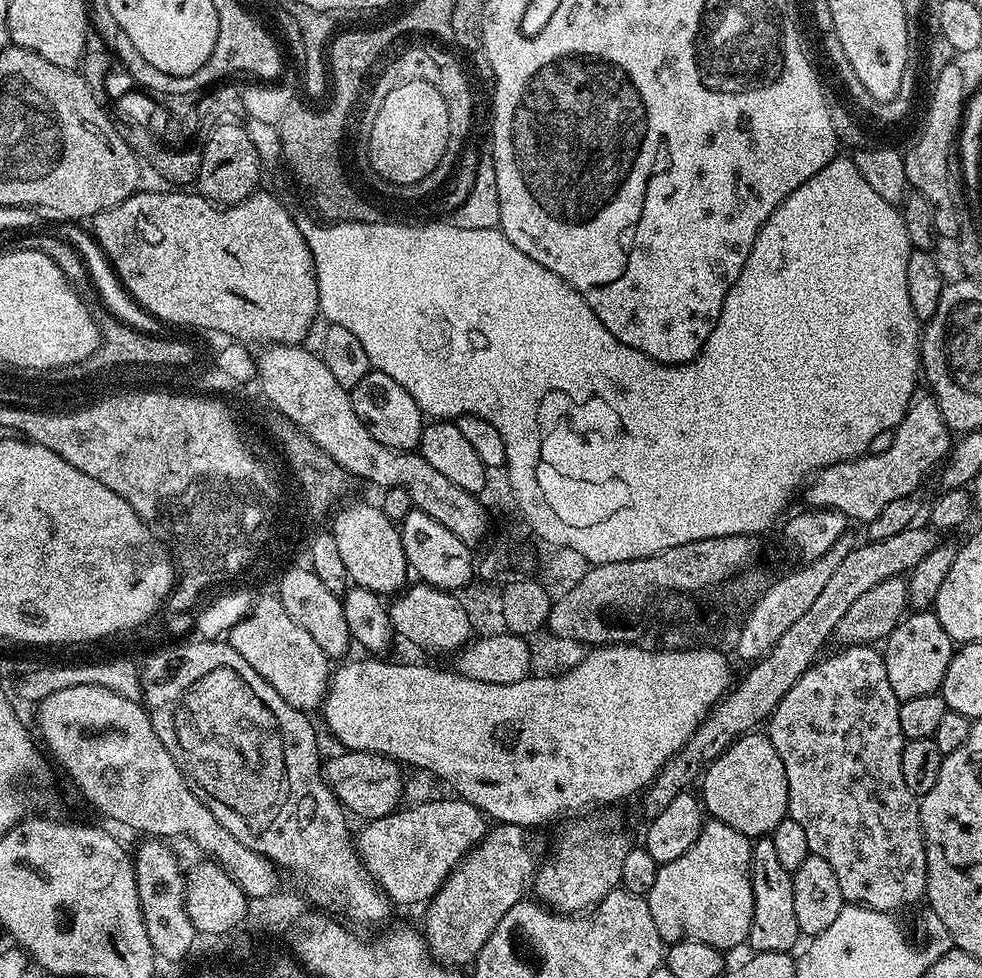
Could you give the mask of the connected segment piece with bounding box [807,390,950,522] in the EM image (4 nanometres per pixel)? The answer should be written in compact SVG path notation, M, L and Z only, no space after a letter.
M928 390L913 392L902 422L894 429L894 442L882 454L865 454L842 464L821 468L807 481L808 500L812 508L829 508L847 516L849 521L867 522L878 518L878 510L894 502L894 498L911 496L931 470L950 451L950 429L938 410L936 397Z

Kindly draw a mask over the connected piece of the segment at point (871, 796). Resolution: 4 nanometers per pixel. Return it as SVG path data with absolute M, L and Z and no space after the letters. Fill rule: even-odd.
M850 644L839 650L841 652L836 652L833 656L826 657L825 655L817 659L794 682L794 686L787 690L766 721L766 734L774 750L778 750L778 758L782 758L782 770L786 770L788 816L794 822L798 822L798 826L802 826L802 831L806 833L806 846L809 853L823 858L834 869L834 874L838 877L838 887L842 890L847 903L863 904L865 908L892 914L897 911L895 908L904 908L907 904L918 903L919 900L921 903L928 891L926 846L924 845L924 831L920 825L920 800L906 787L906 781L902 779L902 750L905 738L902 734L902 725L898 723L901 701L894 694L894 686L890 686L890 678L886 678L886 662L883 655L875 647L867 644Z

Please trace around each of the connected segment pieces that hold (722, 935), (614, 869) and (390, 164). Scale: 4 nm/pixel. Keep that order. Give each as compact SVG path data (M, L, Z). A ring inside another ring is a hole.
M709 819L700 827L694 846L690 846L682 858L660 865L658 878L654 878L654 886L650 886L646 899L650 918L654 918L654 926L658 926L658 934L665 945L677 944L680 940L697 940L727 950L747 941L750 922L754 918L754 890L750 882L752 846L749 837L726 826L726 822Z
M592 810L567 821L569 824L556 836L552 857L548 861L545 859L536 869L534 896L539 903L561 914L583 914L595 908L602 898L606 898L606 894L621 887L622 866L634 844L628 841L627 834L620 829L619 814L612 811L616 810Z
M418 82L414 86L399 88L389 97L388 104L382 105L381 121L374 124L372 131L372 161L380 167L383 176L393 176L399 185L415 184L432 169L448 145L447 101L443 93L429 82Z

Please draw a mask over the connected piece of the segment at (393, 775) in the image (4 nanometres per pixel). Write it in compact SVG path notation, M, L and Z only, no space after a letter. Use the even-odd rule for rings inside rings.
M351 750L337 751L337 756L332 756L323 761L324 780L330 786L330 790L340 799L340 803L353 817L361 816L361 821L377 820L383 816L389 816L401 807L400 799L404 796L404 776L401 765L397 761L383 756L377 752L353 752Z

